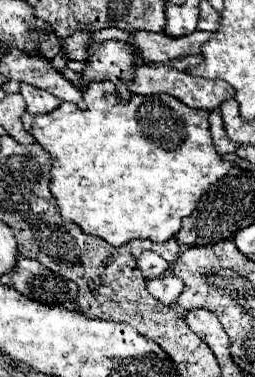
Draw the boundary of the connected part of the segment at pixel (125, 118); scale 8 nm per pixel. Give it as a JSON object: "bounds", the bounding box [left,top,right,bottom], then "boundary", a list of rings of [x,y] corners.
{"bounds":[24,82,234,248],"boundary":[[[90,82],[84,90],[84,110],[70,102],[62,102],[54,112],[44,116],[24,114],[24,128],[52,158],[50,192],[62,218],[78,224],[86,234],[98,236],[116,248],[136,238],[166,242],[178,234],[182,218],[192,214],[198,198],[208,190],[208,186],[226,176],[234,164],[222,160],[212,144],[208,132],[208,110],[190,108],[168,94],[136,94],[130,100],[120,100],[116,106],[110,106],[106,102],[106,90],[114,90],[114,84]]]}

